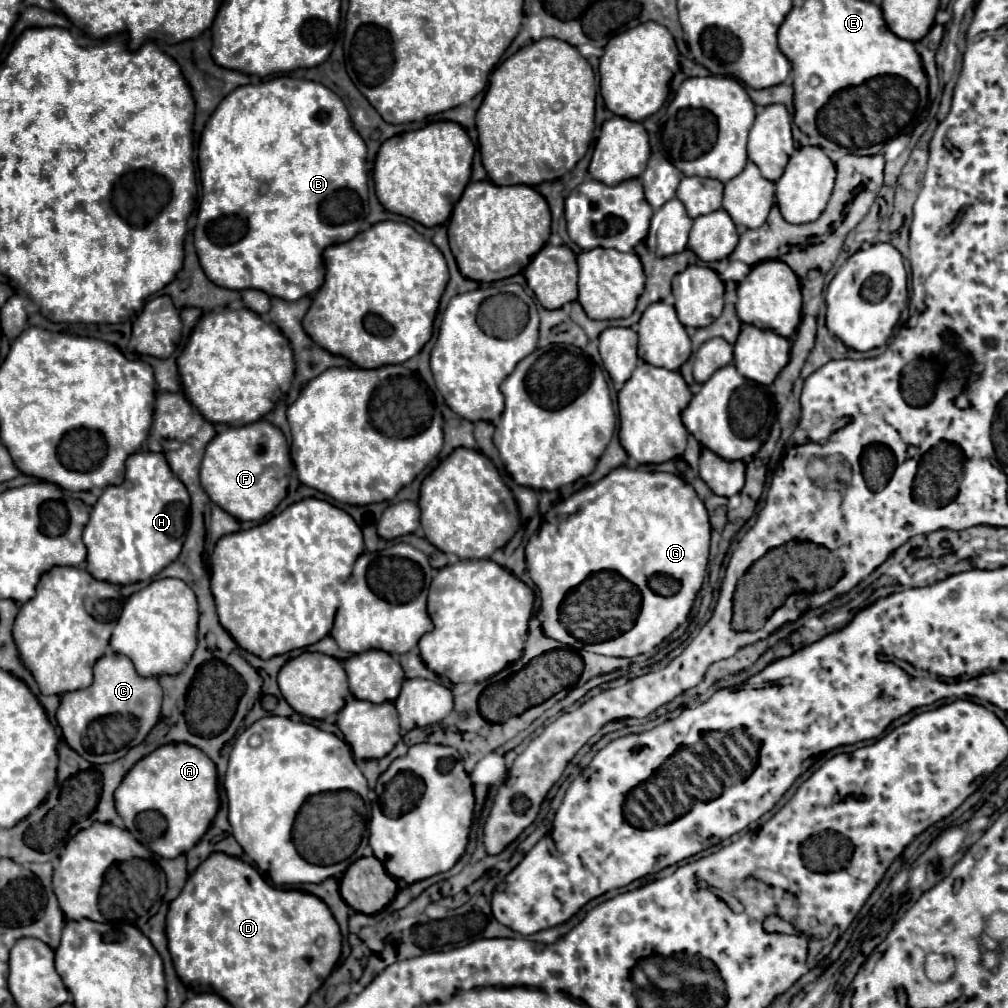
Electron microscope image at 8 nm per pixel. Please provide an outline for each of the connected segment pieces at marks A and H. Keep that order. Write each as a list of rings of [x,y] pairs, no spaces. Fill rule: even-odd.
[[[168,743],[140,759],[114,793],[116,811],[128,831],[152,853],[174,859],[192,849],[220,807],[216,765],[198,747]]]
[[[150,451],[130,455],[126,459],[124,482],[104,489],[84,527],[82,539],[88,549],[88,573],[114,585],[148,581],[178,557],[186,537],[188,513],[188,491],[184,483],[176,479],[164,455]]]

